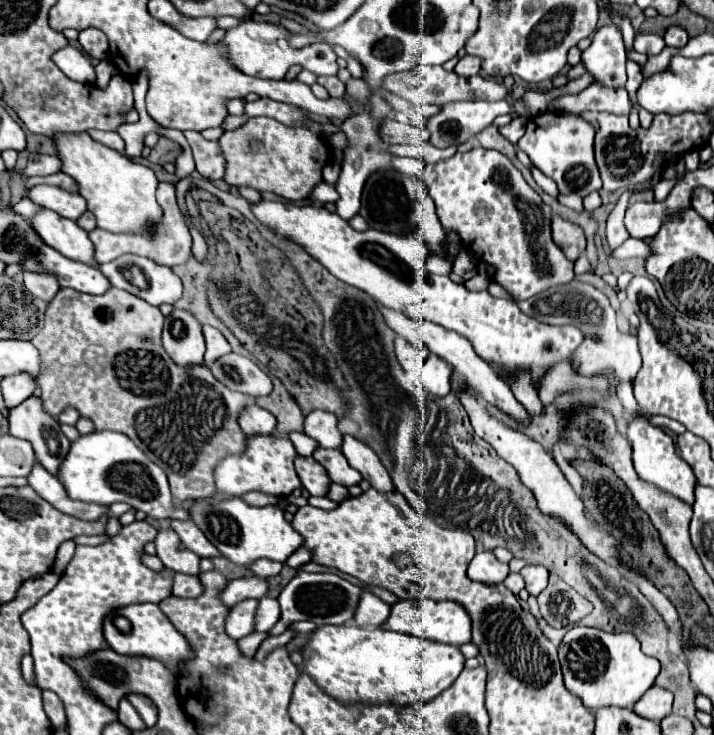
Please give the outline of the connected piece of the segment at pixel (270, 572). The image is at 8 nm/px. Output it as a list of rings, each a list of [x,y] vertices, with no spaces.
[[[258,559],[258,561],[250,563],[248,569],[250,569],[254,575],[258,575],[258,577],[274,577],[274,575],[280,573],[282,563],[270,561],[270,559]]]

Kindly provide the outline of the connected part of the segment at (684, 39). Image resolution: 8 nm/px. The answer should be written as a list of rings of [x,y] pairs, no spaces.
[[[670,27],[664,35],[664,41],[668,47],[684,47],[688,43],[688,33],[682,27]]]

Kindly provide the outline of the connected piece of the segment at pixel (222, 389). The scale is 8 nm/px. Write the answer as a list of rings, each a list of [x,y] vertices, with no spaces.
[[[110,287],[104,295],[60,289],[60,293],[48,303],[42,331],[32,339],[32,345],[42,355],[42,375],[38,379],[42,407],[52,417],[58,417],[66,405],[70,405],[76,407],[82,417],[94,421],[98,431],[108,429],[128,435],[166,471],[174,499],[186,501],[212,497],[216,493],[214,465],[228,453],[242,453],[246,447],[246,435],[236,419],[240,409],[254,403],[254,399],[218,383],[206,365],[194,369],[180,369],[174,365],[160,341],[162,323],[164,315],[158,307],[152,307],[122,289]]]

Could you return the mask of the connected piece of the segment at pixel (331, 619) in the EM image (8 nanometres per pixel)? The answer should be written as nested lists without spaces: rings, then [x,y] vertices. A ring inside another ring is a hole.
[[[298,571],[292,581],[282,589],[278,601],[280,601],[280,621],[272,627],[270,635],[280,635],[284,633],[292,623],[296,621],[312,621],[318,627],[322,625],[342,625],[350,623],[358,605],[362,589],[358,585],[352,585],[340,575],[326,575],[326,573],[306,573]]]

